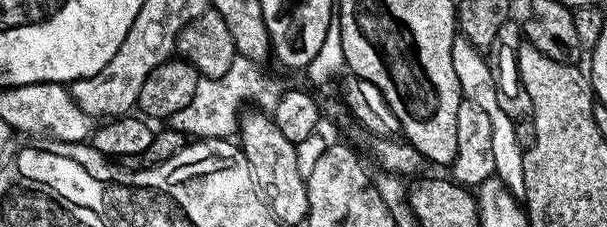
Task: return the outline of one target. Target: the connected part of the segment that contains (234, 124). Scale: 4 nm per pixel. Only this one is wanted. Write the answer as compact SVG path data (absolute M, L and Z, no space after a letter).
M237 55L234 62L230 64L230 69L225 76L216 78L202 76L198 82L197 91L190 104L176 112L168 119L168 126L171 130L180 131L185 136L192 138L226 138L231 139L239 131L242 109L242 100L250 98L259 90L270 90L269 105L271 107L278 104L278 100L288 89L287 83L272 82L262 73L257 63L249 58Z

